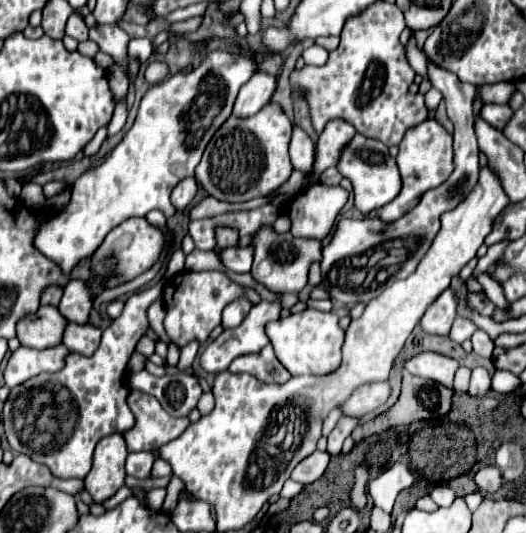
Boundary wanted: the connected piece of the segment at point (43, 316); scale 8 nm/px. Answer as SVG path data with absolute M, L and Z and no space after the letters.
M41 305L35 313L25 315L17 323L17 339L31 349L47 349L59 345L63 339L63 325L67 319L53 305Z

